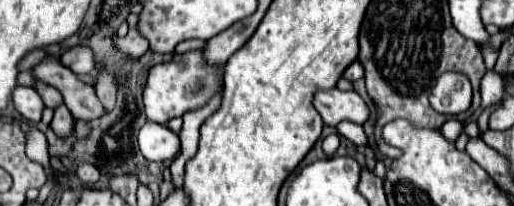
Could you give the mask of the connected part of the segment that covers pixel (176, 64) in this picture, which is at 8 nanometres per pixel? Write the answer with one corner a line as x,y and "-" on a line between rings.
192,49
186,53
174,53
170,61
158,63
150,69
148,83
144,87
144,107
148,121
168,123
174,117
182,117
186,111
194,111
208,103
218,89
218,71
214,67
206,67
206,59
202,59
202,49

